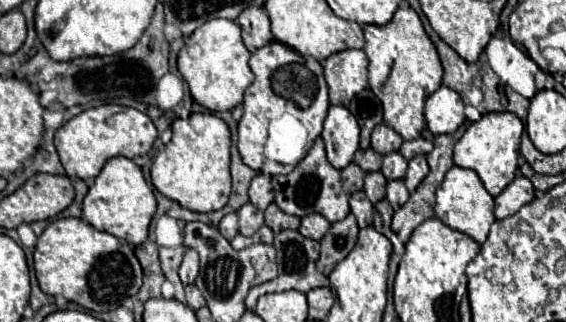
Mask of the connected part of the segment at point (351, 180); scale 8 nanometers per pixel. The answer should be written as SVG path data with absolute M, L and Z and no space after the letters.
M350 163L346 169L340 171L342 173L342 187L346 193L354 193L358 189L362 189L364 185L364 171L356 165L356 163Z

